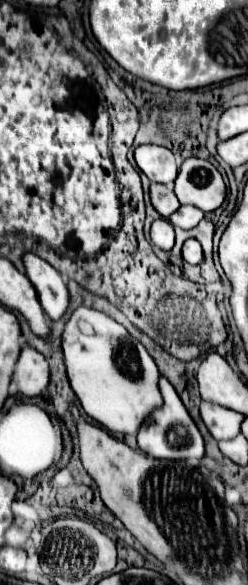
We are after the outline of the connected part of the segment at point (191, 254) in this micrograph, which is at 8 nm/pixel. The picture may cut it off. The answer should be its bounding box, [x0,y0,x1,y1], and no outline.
[182,239,202,265]

